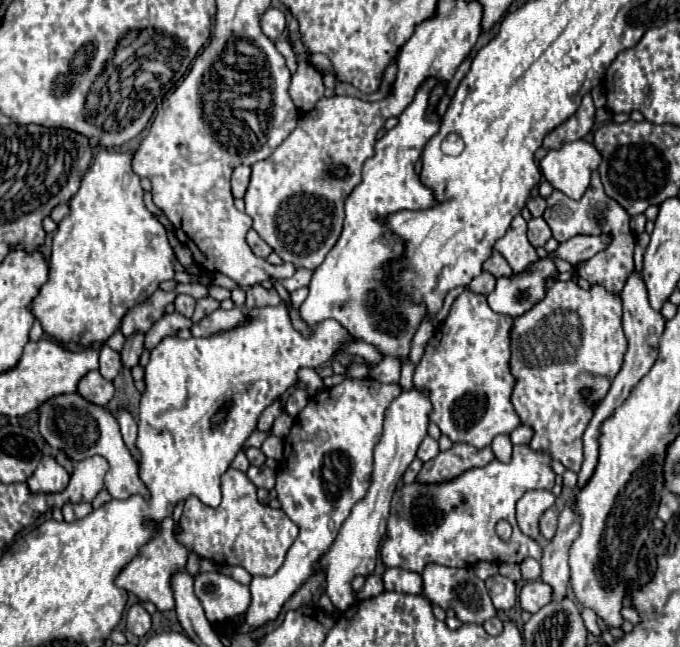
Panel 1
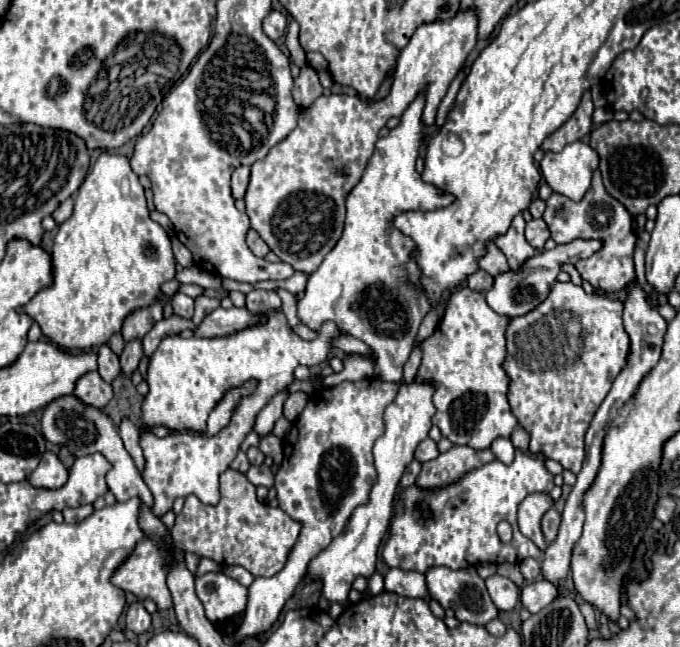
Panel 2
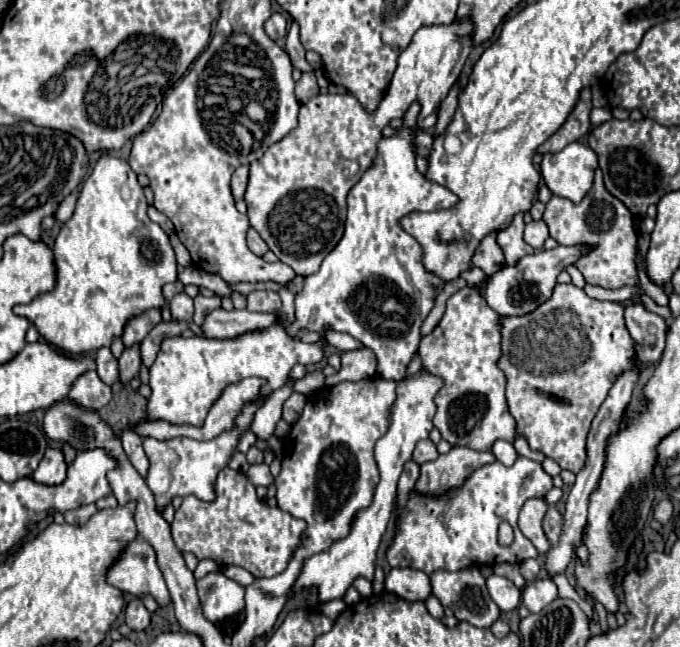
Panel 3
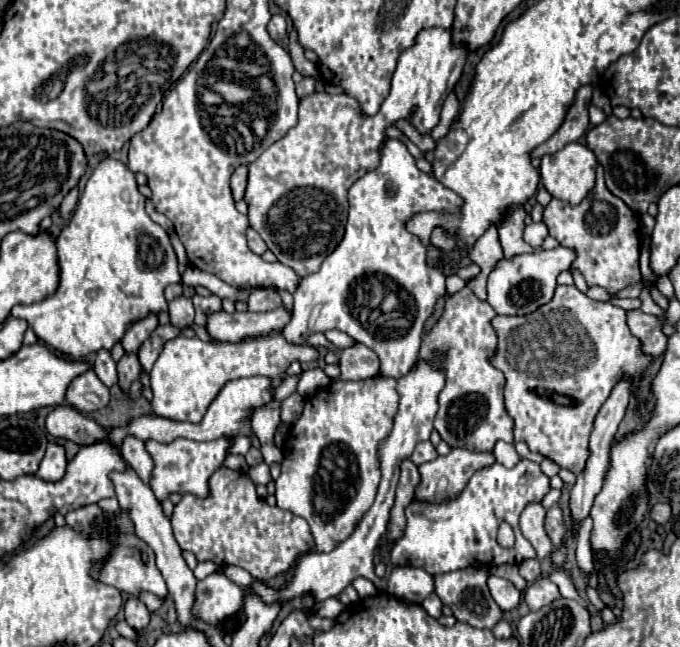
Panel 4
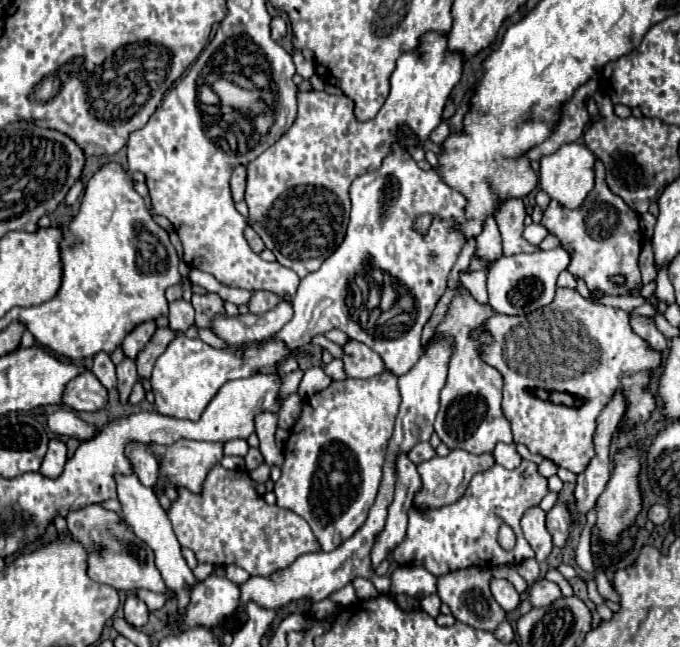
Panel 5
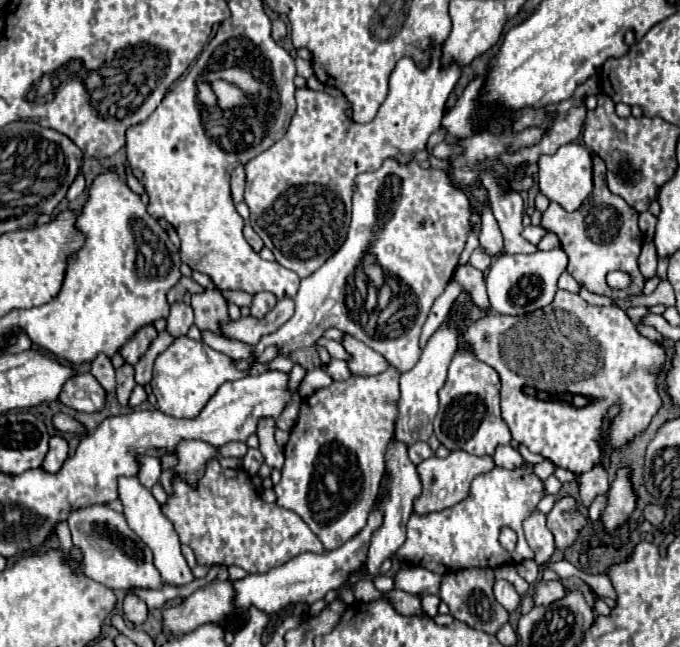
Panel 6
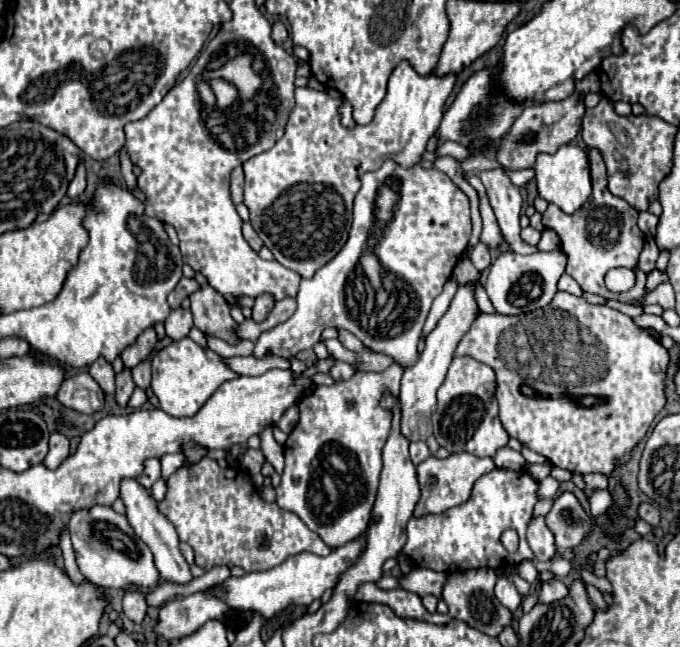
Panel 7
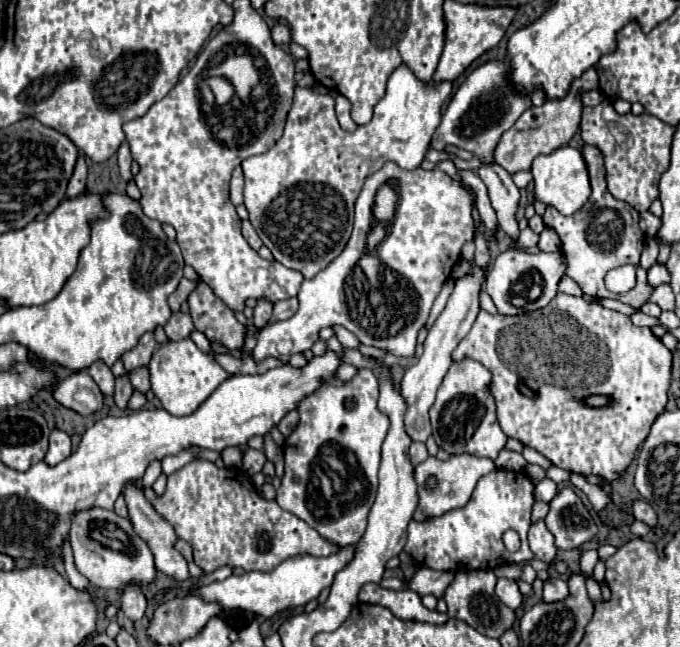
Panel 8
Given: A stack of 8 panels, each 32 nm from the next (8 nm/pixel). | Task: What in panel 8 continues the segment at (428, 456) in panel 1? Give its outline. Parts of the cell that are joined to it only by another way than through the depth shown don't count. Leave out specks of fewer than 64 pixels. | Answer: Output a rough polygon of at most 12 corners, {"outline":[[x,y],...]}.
{"outline":[[412,442],[410,460],[412,464],[428,458],[424,442]]}

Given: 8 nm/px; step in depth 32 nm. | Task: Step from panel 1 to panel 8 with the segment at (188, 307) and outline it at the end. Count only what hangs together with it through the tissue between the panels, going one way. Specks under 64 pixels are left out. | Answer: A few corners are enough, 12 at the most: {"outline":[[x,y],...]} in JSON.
{"outline":[[176,312],[164,326],[170,340],[190,338],[190,314]]}

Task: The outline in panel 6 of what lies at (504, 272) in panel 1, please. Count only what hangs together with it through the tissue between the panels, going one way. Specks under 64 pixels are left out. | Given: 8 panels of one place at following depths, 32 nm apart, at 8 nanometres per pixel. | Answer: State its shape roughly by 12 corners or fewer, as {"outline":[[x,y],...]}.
{"outline":[[490,208],[482,212],[480,246],[496,256],[502,236]]}

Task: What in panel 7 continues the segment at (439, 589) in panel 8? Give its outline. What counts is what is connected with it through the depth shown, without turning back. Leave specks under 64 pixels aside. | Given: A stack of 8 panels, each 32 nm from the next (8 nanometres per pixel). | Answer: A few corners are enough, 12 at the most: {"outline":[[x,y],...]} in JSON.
{"outline":[[416,568],[400,578],[400,588],[440,598],[446,572]]}

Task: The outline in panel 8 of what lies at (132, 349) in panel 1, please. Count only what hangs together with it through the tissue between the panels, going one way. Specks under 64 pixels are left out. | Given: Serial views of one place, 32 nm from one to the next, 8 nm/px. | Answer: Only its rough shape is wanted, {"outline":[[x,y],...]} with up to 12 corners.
{"outline":[[128,376],[116,378],[114,402],[120,410],[126,408],[132,386]]}

